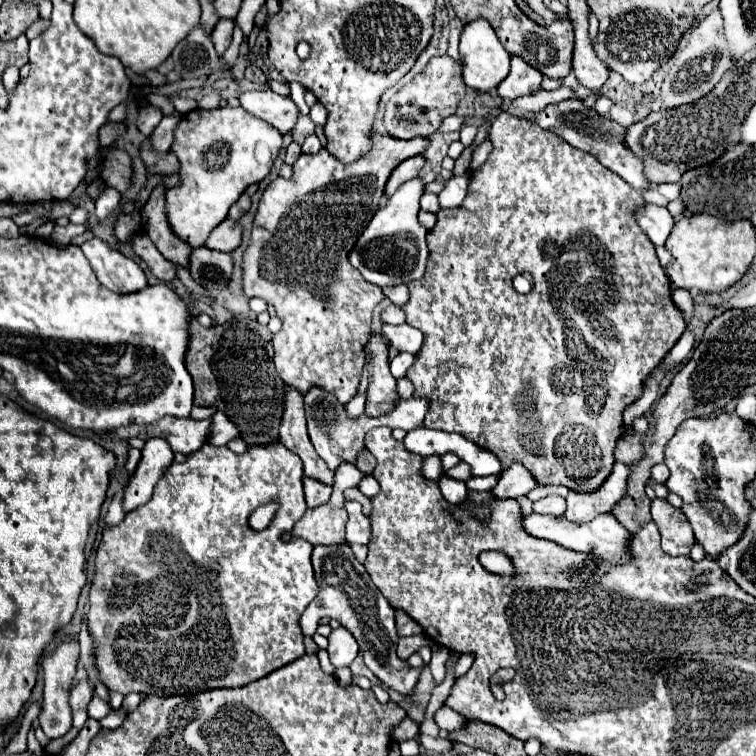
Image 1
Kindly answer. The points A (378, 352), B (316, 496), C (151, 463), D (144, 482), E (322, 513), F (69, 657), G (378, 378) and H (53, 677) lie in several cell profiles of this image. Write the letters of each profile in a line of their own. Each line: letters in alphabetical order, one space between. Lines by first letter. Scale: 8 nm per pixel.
A G
B
C D
E
F H

